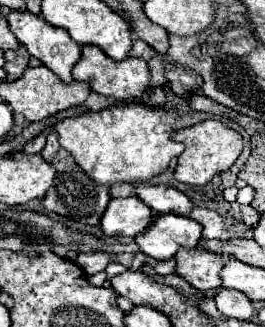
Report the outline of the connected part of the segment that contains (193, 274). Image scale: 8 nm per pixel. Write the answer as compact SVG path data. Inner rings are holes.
M202 246L176 252L176 272L198 290L218 290L222 286L220 270L234 256L216 254Z

